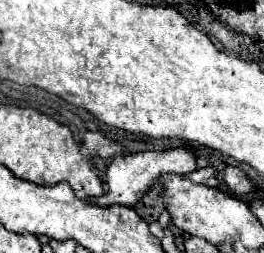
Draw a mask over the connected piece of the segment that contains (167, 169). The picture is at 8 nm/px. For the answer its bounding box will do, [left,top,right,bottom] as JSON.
[88,147,196,207]

